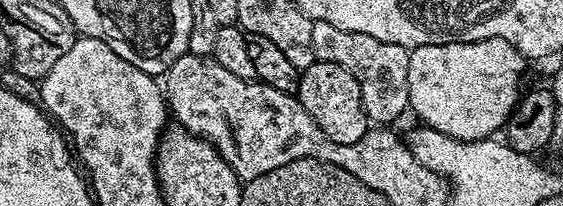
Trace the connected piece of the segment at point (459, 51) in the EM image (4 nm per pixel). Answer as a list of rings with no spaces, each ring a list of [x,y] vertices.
[[[504,39],[472,43],[421,45],[409,57],[410,110],[420,124],[454,139],[477,141],[502,132],[521,98],[519,74],[525,60]]]

